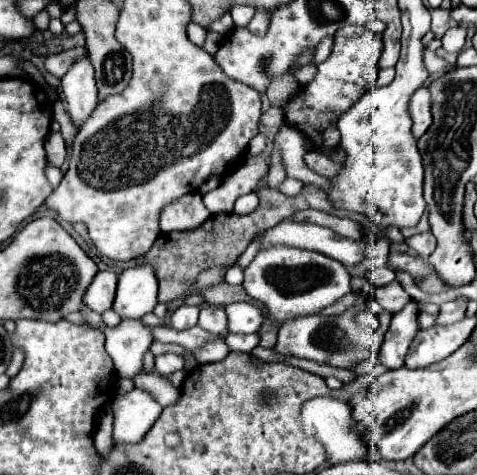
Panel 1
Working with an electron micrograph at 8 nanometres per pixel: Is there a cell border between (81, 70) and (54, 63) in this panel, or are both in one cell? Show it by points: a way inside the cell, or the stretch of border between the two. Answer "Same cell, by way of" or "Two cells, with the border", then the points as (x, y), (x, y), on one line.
Two cells, with the border (60, 79), (70, 70), (70, 67), (74, 63), (76, 63), (76, 61), (79, 61), (81, 58), (83, 58), (83, 56), (86, 55)

